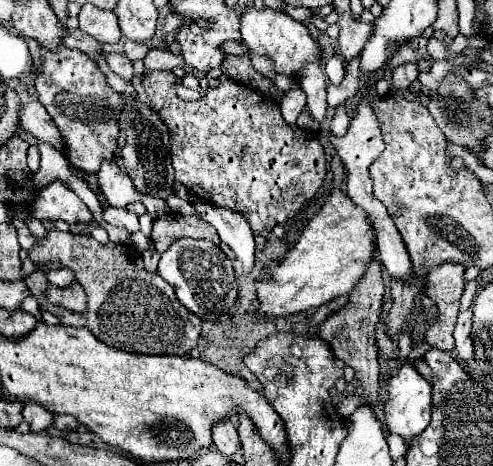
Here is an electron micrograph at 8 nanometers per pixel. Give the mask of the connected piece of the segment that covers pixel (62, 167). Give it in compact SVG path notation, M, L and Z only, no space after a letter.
M19 129L19 137L21 137L23 141L27 141L29 145L35 143L35 145L39 147L39 151L41 151L41 167L39 167L39 171L35 173L35 181L37 181L37 183L47 185L47 183L51 183L51 181L55 181L55 179L73 183L73 181L77 179L75 175L71 175L71 165L69 165L69 161L65 159L63 153L55 151L53 147L45 145L45 143L35 141L33 135L27 135L27 131L23 131L23 129Z

